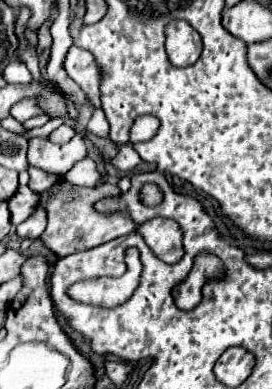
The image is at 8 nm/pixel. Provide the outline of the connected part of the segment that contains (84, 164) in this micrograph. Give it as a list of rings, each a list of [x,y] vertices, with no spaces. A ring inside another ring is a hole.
[[[82,158],[78,160],[64,176],[64,180],[70,180],[72,184],[82,184],[82,186],[90,186],[96,184],[100,180],[100,172],[96,170],[96,164],[92,158]]]

